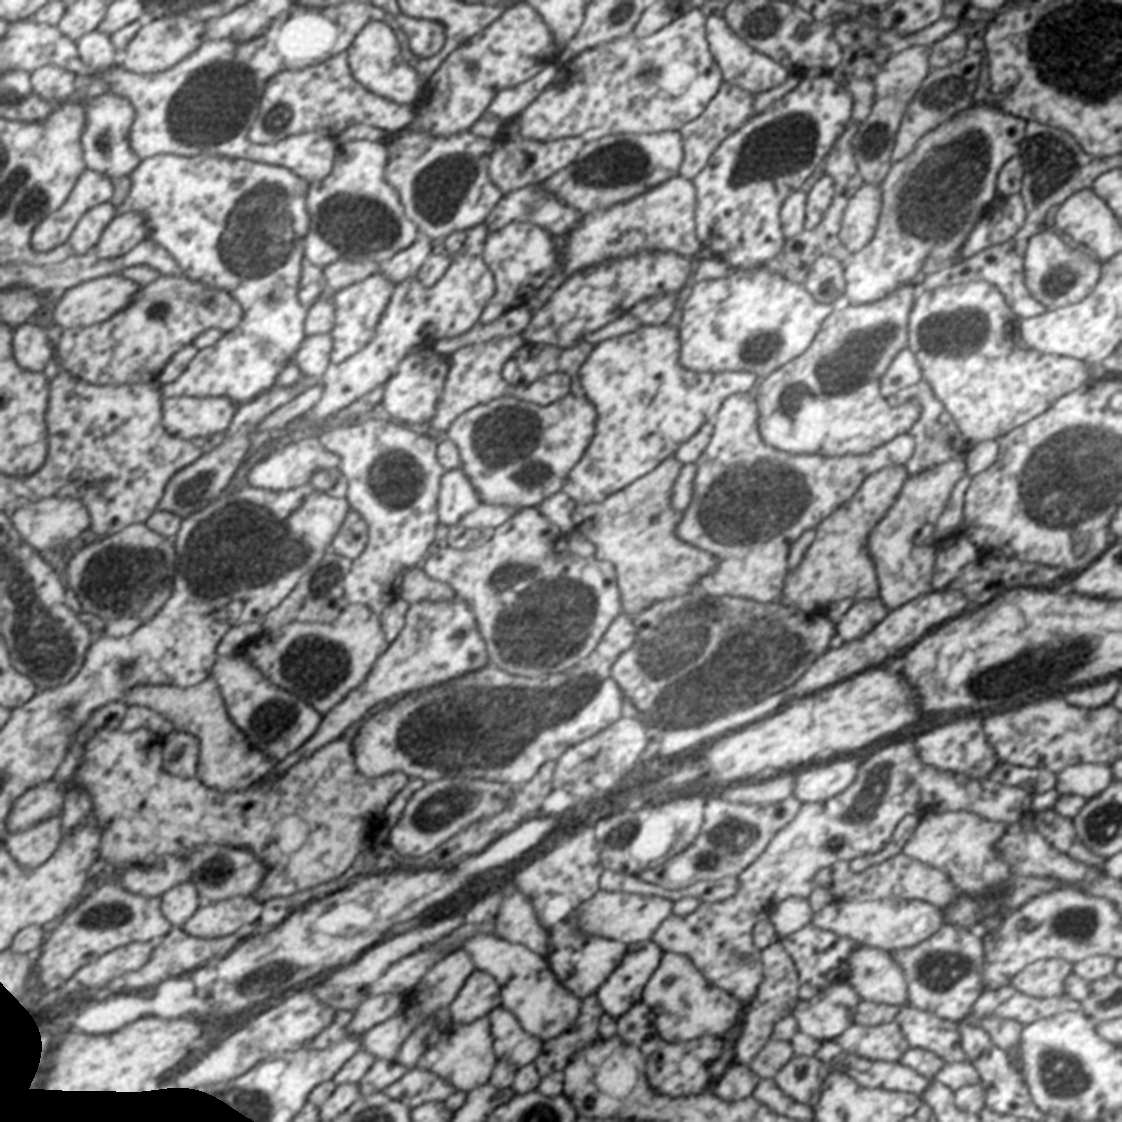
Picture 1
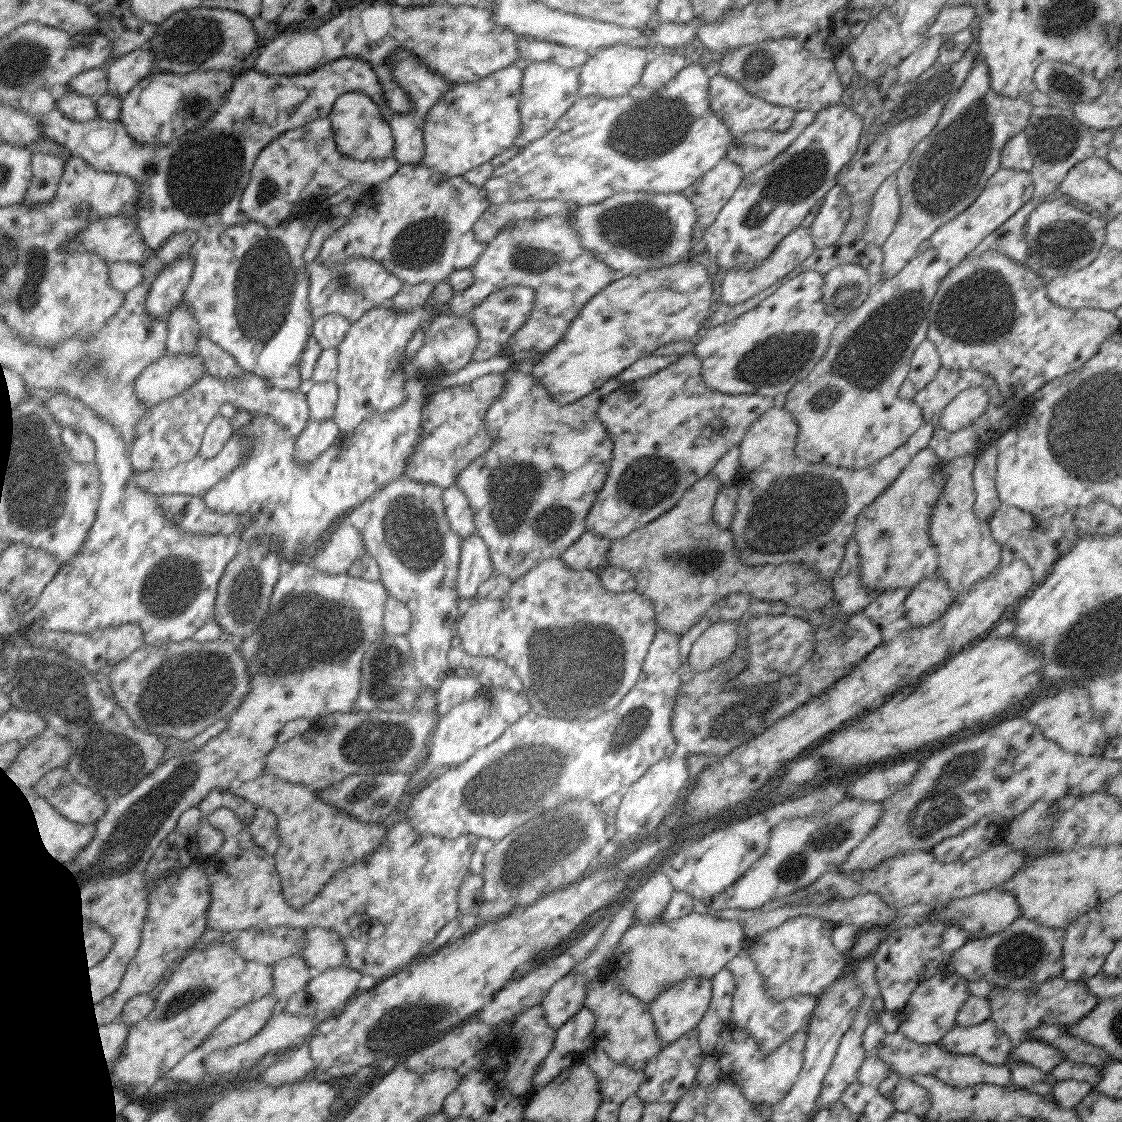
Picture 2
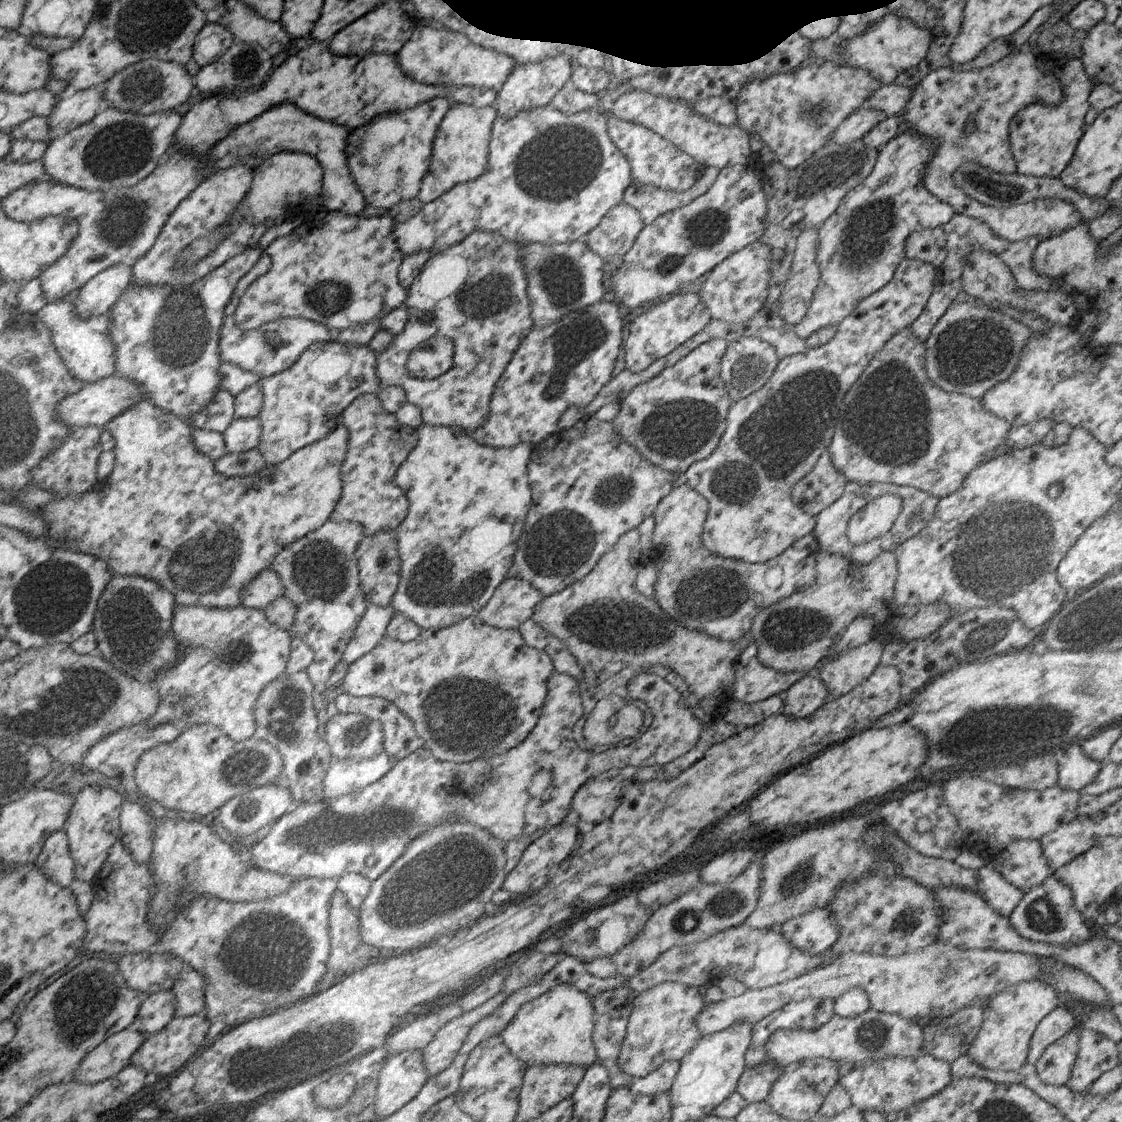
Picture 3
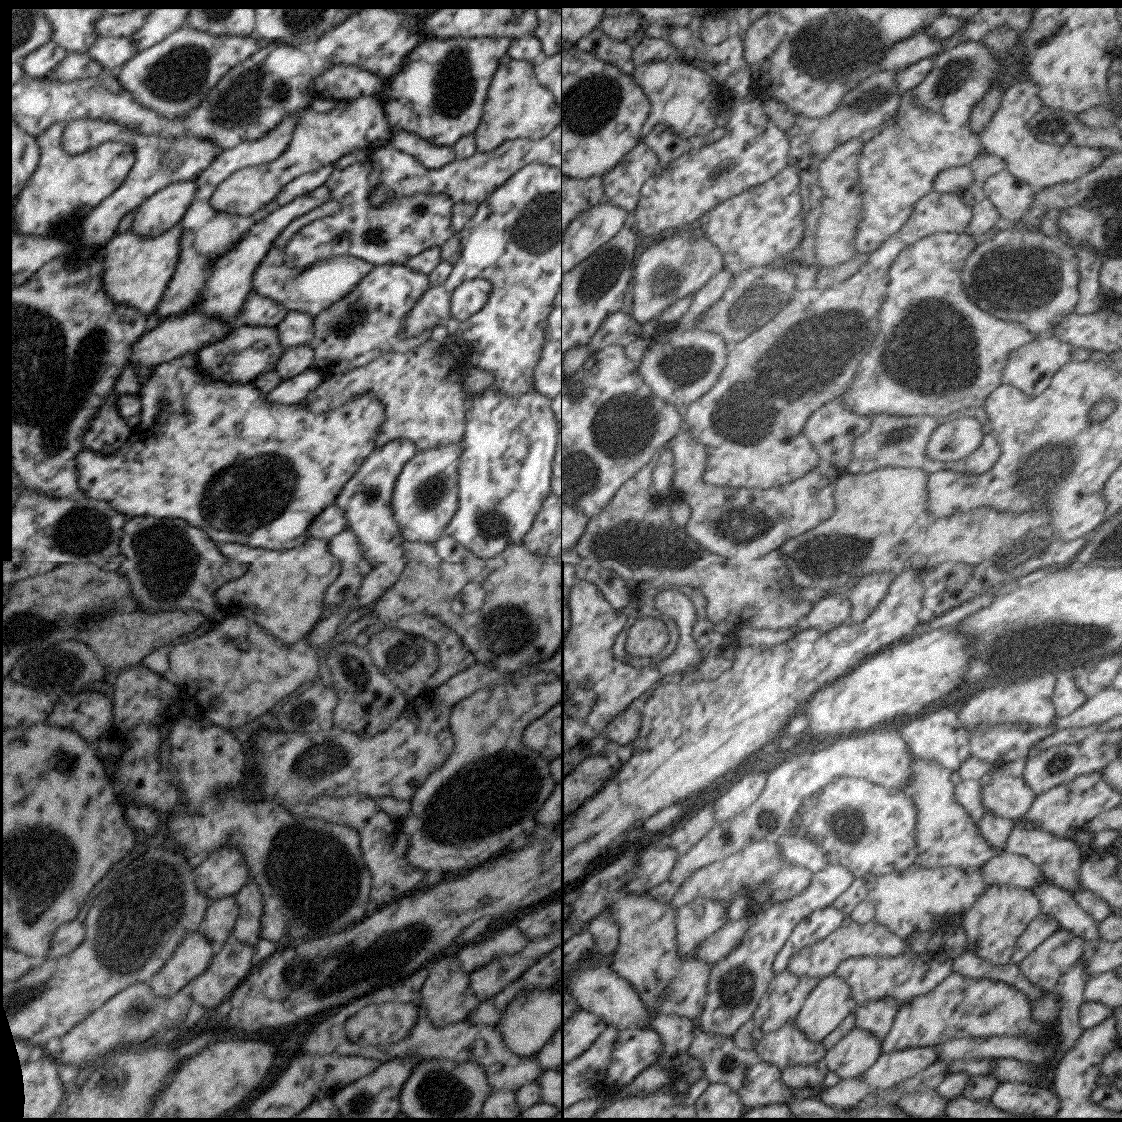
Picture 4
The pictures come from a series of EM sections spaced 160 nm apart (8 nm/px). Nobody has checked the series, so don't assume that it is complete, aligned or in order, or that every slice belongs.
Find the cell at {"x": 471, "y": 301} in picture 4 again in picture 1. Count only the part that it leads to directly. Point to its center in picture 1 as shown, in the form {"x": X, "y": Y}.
{"x": 523, "y": 257}

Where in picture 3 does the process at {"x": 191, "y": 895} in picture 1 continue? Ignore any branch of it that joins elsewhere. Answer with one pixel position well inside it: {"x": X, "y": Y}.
{"x": 157, "y": 1012}

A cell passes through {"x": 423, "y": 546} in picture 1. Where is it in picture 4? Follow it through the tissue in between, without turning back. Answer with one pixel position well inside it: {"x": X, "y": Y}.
{"x": 368, "y": 499}

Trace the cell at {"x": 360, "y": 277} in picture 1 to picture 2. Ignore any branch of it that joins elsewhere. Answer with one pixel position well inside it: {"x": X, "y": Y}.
{"x": 330, "y": 331}

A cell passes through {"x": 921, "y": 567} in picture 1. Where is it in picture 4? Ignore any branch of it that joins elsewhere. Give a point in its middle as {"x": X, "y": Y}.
{"x": 869, "y": 594}

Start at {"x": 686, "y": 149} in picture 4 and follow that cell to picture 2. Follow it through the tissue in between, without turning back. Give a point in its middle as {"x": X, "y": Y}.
{"x": 756, "y": 150}

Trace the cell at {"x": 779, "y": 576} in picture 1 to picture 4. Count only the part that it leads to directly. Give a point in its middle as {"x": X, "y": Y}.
{"x": 741, "y": 524}

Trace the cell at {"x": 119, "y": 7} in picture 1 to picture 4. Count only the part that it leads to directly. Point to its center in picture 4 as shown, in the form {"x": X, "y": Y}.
{"x": 166, "y": 20}

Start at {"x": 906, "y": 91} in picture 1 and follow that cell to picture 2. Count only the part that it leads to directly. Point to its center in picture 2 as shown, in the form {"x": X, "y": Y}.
{"x": 927, "y": 54}

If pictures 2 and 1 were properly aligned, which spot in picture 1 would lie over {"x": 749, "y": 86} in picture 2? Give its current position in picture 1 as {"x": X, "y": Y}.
{"x": 746, "y": 38}

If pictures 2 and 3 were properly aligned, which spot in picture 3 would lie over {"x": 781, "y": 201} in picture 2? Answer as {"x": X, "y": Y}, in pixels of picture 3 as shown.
{"x": 681, "y": 254}

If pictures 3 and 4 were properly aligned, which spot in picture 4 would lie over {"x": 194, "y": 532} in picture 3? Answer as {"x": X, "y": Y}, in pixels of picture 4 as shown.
{"x": 232, "y": 470}

